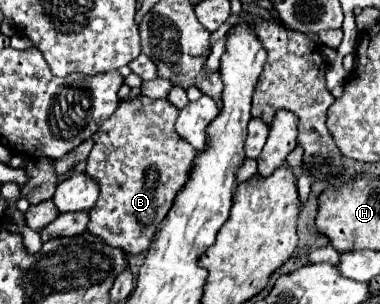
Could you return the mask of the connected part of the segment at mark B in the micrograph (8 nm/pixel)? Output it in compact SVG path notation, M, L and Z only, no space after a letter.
M138 96L134 100L122 100L118 110L98 128L94 138L94 148L86 160L88 176L92 176L100 184L100 196L96 204L88 212L86 230L102 238L108 246L120 248L124 254L146 254L150 250L150 240L158 228L158 224L170 212L180 188L190 178L190 168L196 158L196 150L174 132L178 110L168 104L168 100L152 100L146 96Z

